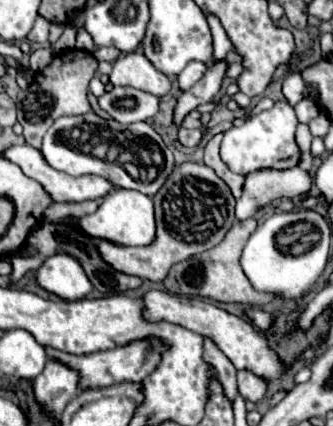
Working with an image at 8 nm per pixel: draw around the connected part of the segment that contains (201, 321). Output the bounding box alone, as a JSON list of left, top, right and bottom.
[143,290,287,382]

